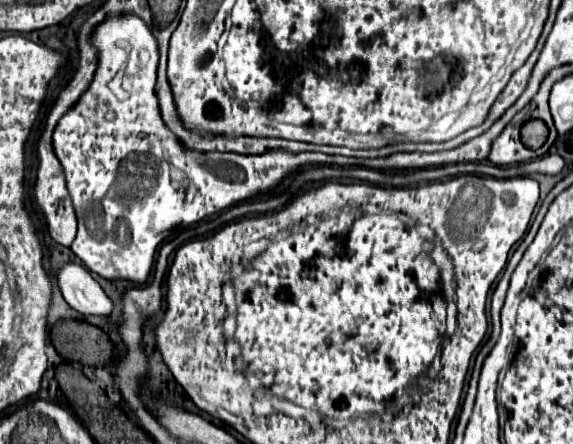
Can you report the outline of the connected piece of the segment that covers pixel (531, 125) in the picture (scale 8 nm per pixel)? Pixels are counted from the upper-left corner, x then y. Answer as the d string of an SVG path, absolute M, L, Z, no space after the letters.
M529 120L521 128L521 142L531 150L541 148L545 144L547 136L549 136L549 128L541 120Z

